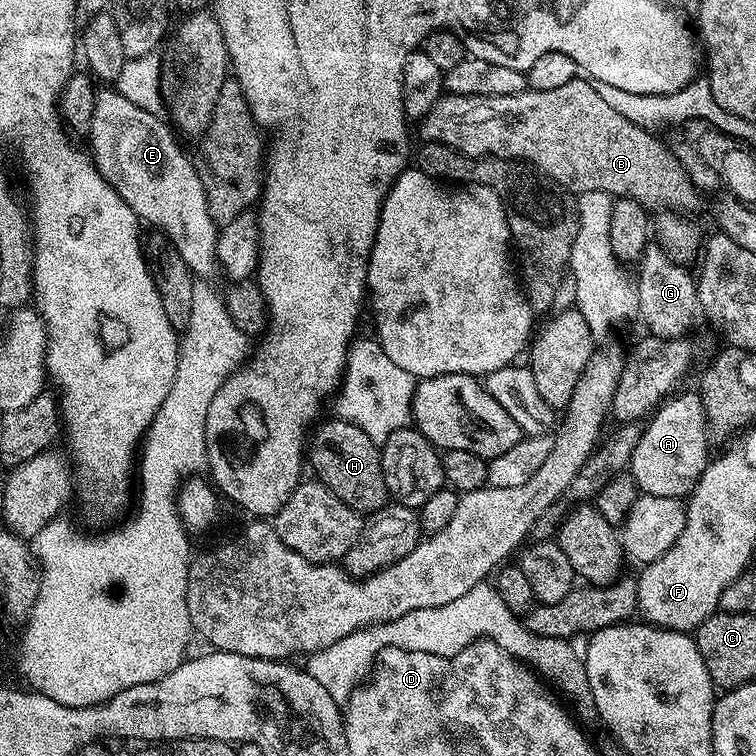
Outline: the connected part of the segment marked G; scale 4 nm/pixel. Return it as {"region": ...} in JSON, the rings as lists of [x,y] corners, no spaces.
{"region":[[[652,242],[647,245],[642,255],[642,263],[640,268],[640,276],[635,277],[636,286],[638,288],[638,306],[640,307],[639,319],[644,320],[644,324],[648,327],[647,331],[658,338],[670,338],[678,340],[689,335],[688,331],[696,324],[696,315],[701,315],[700,295],[696,289],[697,277],[687,272],[683,263],[672,259],[671,255],[659,243]]]}

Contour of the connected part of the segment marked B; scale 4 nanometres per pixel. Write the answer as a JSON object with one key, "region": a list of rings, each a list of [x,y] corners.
{"region":[[[588,78],[571,80],[566,82],[566,86],[558,86],[555,90],[525,90],[506,98],[445,94],[434,110],[430,110],[430,114],[419,121],[418,128],[425,141],[445,144],[463,156],[499,156],[523,162],[573,194],[606,191],[613,198],[636,199],[648,210],[673,210],[678,214],[692,214],[700,204],[701,193],[680,165],[675,151],[669,146],[667,148],[649,129],[636,125],[615,111],[598,94],[593,81]]]}

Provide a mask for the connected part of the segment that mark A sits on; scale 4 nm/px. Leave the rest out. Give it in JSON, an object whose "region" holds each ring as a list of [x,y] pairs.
{"region":[[[699,391],[683,392],[669,396],[651,413],[650,419],[643,425],[638,446],[634,446],[630,475],[635,478],[636,487],[643,495],[675,500],[687,497],[696,487],[701,474],[708,469],[710,429],[706,410]]]}

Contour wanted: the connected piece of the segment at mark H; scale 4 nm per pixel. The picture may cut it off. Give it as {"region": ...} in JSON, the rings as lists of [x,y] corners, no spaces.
{"region":[[[331,418],[321,419],[311,429],[310,439],[306,444],[306,460],[324,484],[346,506],[358,513],[371,514],[389,503],[390,497],[386,490],[386,482],[382,474],[380,448],[358,426],[348,424],[345,420]]]}

